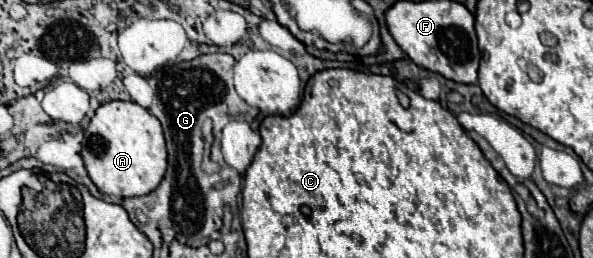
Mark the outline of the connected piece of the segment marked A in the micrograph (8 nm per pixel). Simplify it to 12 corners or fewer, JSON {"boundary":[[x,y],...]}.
{"boundary":[[96,109],[80,155],[104,195],[144,197],[168,165],[160,121]]}

